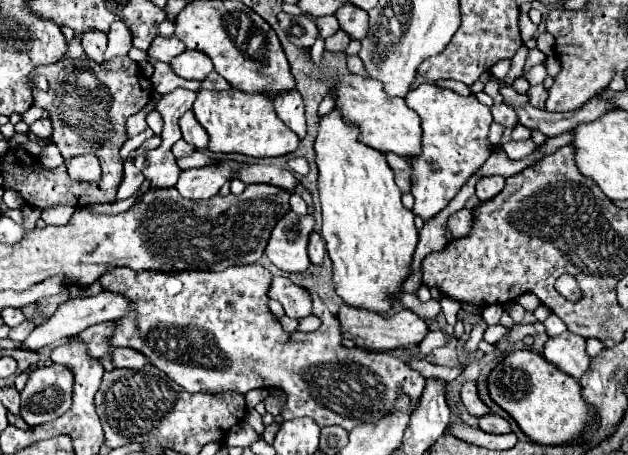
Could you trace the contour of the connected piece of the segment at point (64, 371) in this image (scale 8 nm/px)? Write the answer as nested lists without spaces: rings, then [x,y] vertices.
[[[52,364],[30,372],[22,390],[22,418],[30,426],[40,426],[60,418],[72,406],[74,372],[68,366]]]

